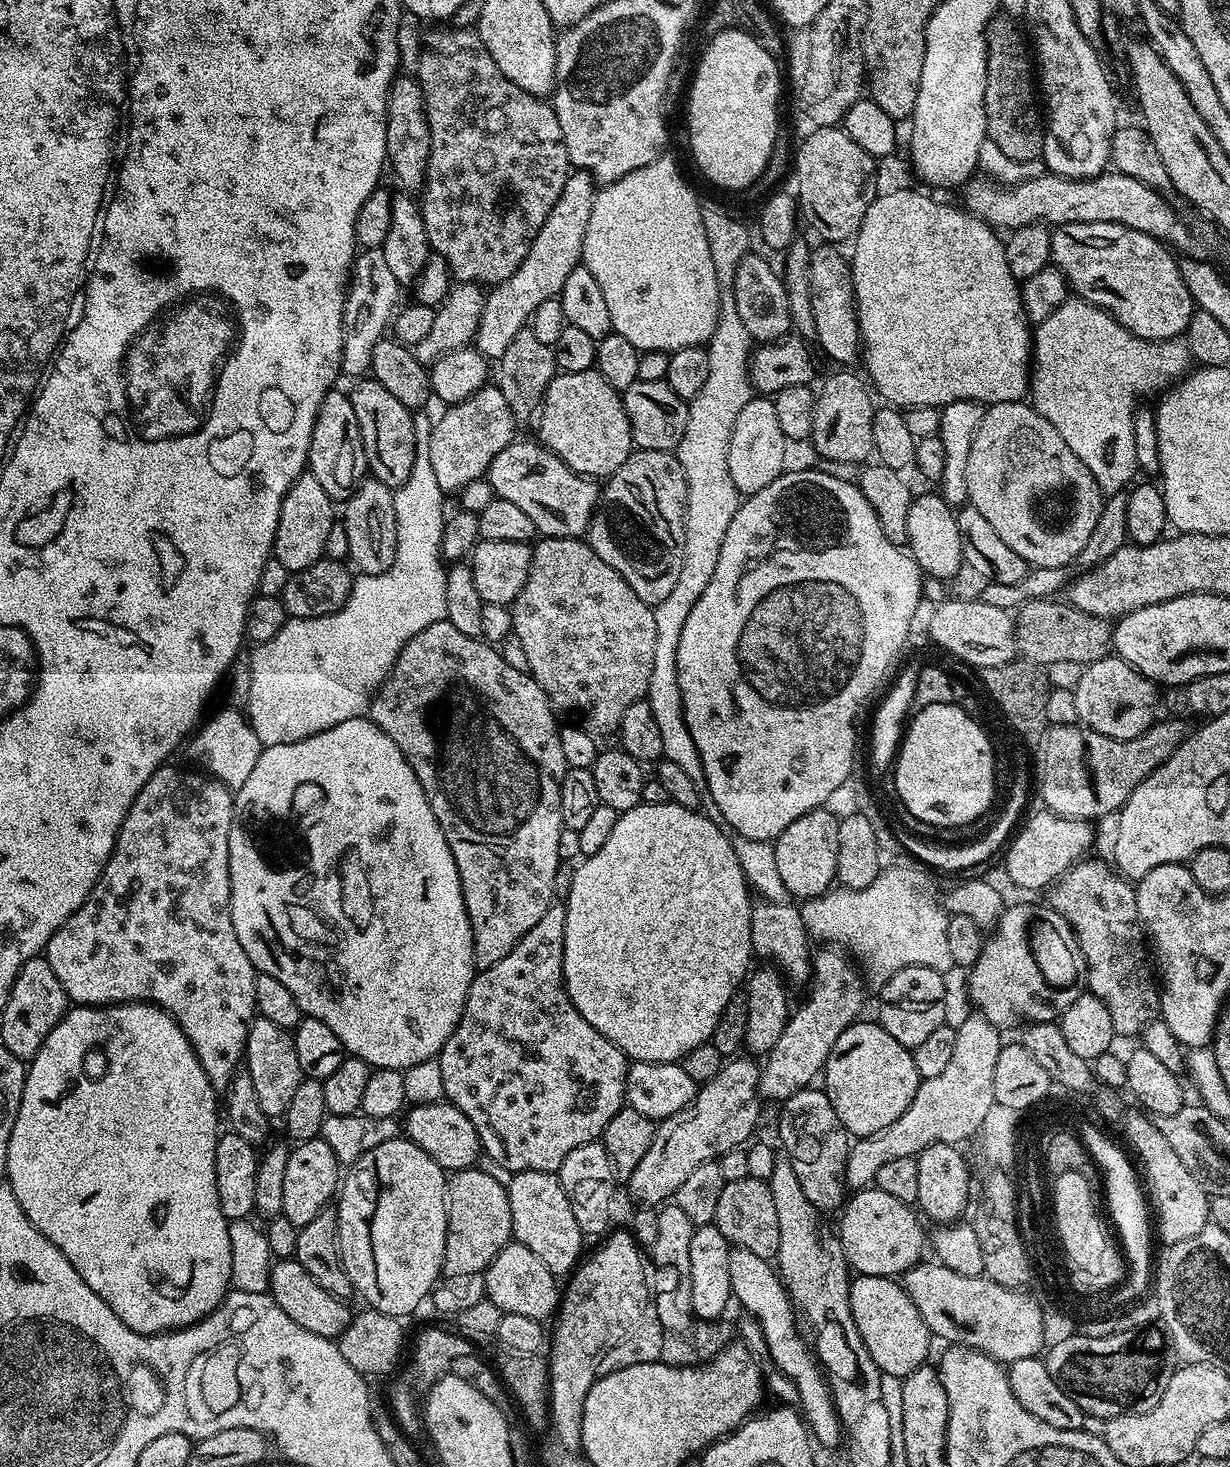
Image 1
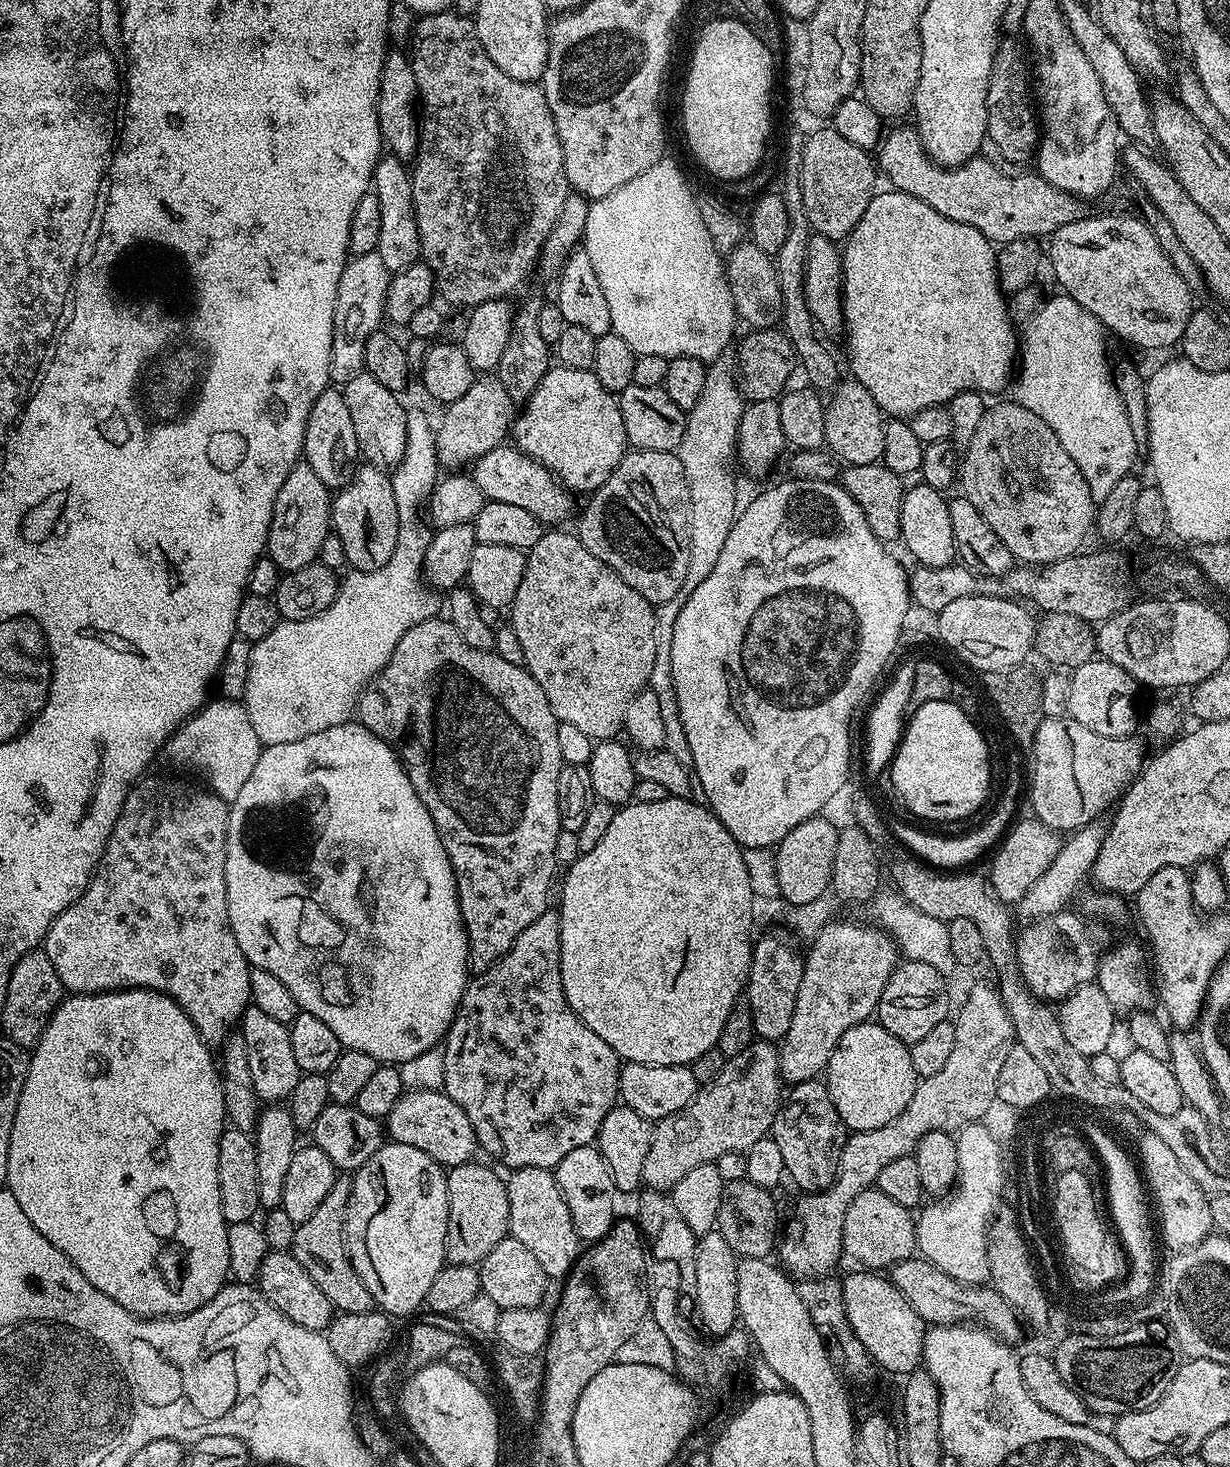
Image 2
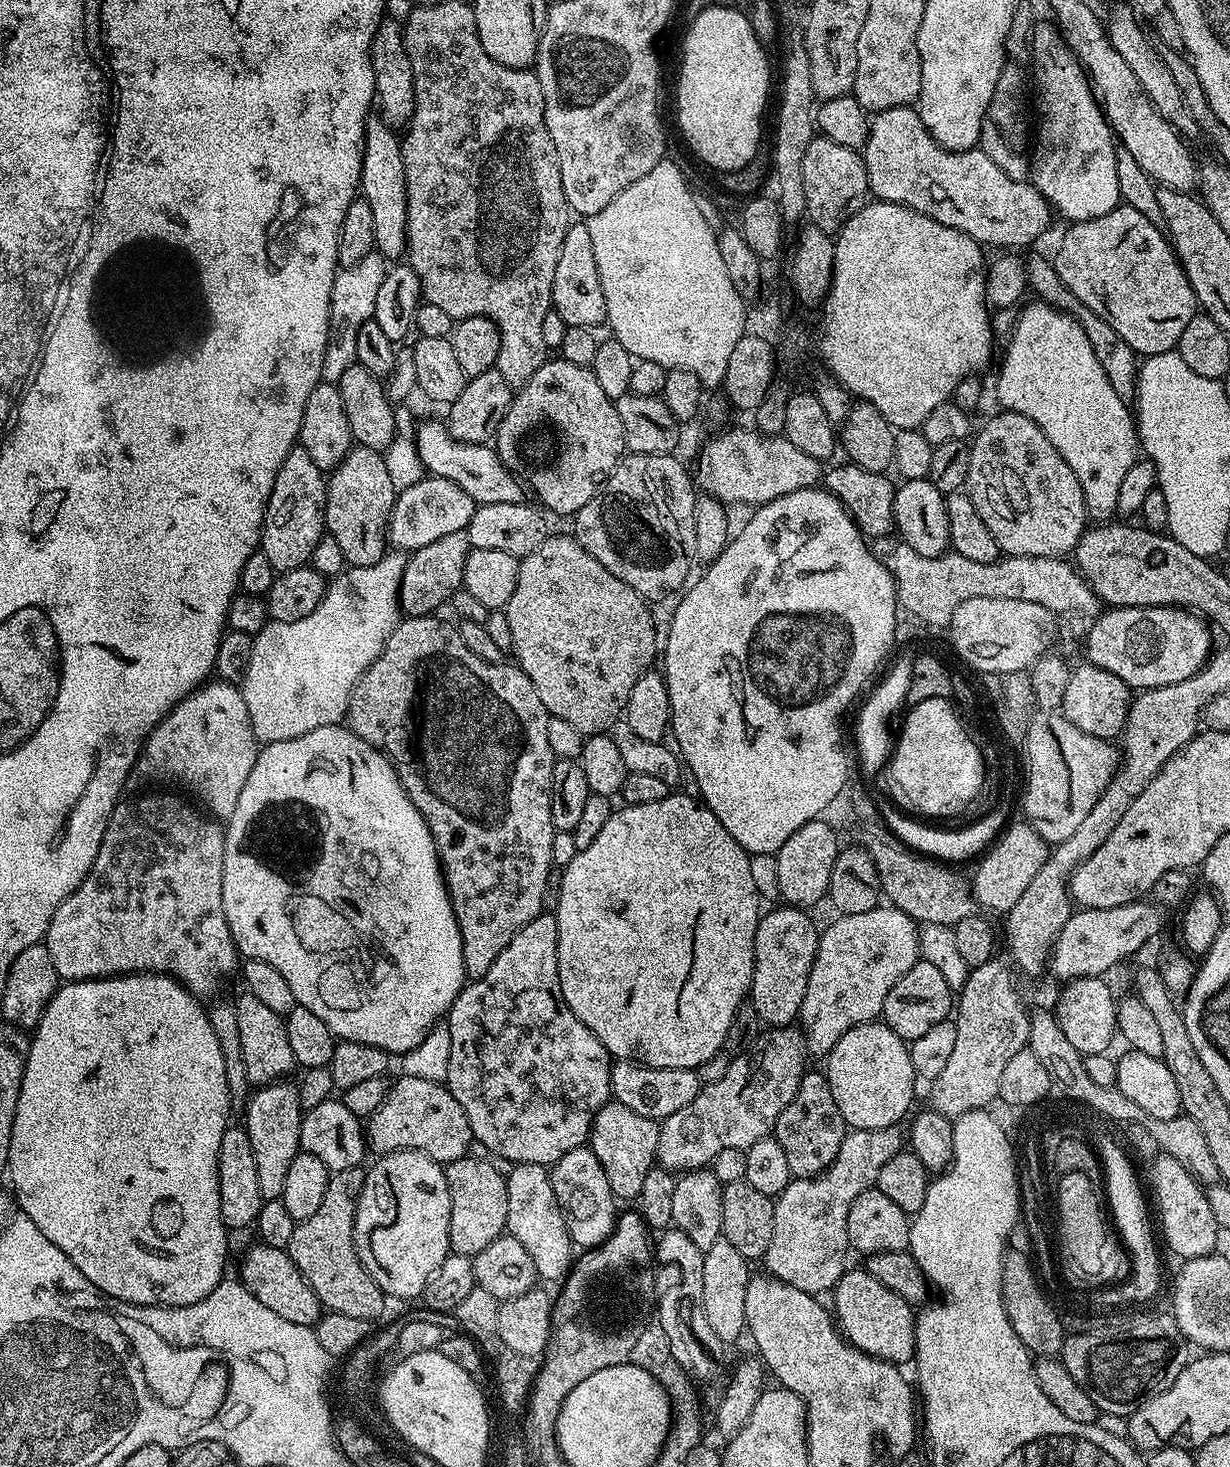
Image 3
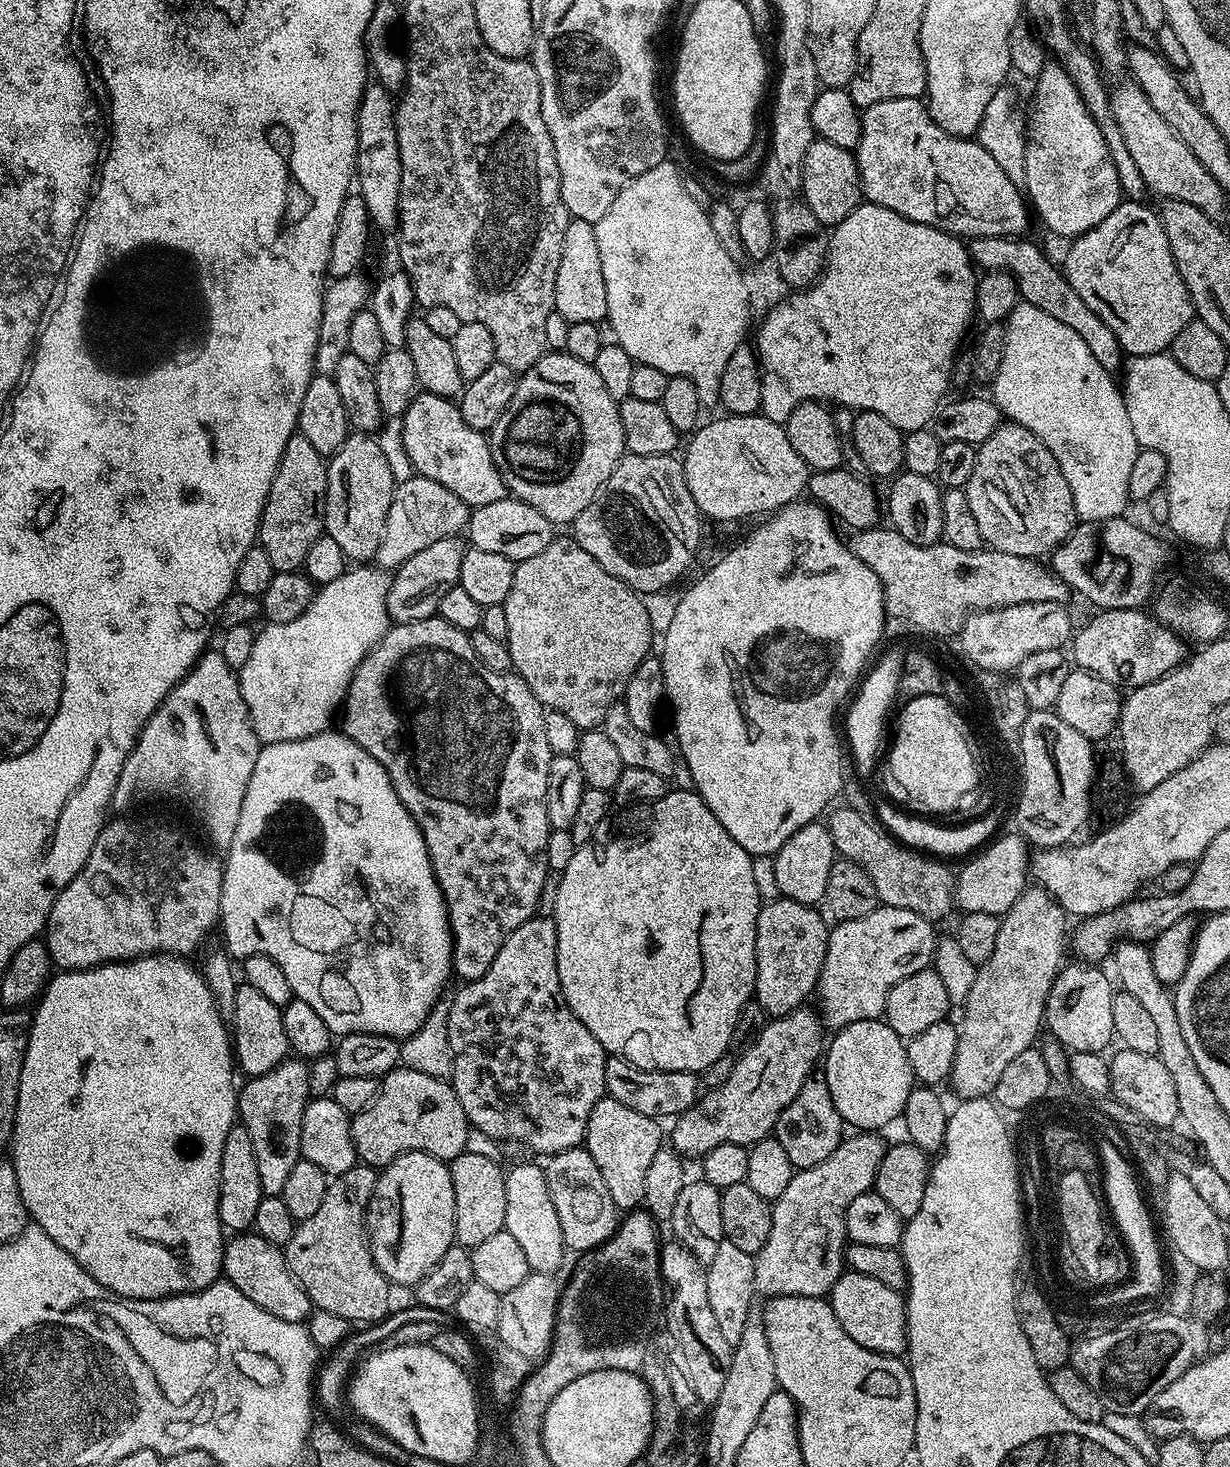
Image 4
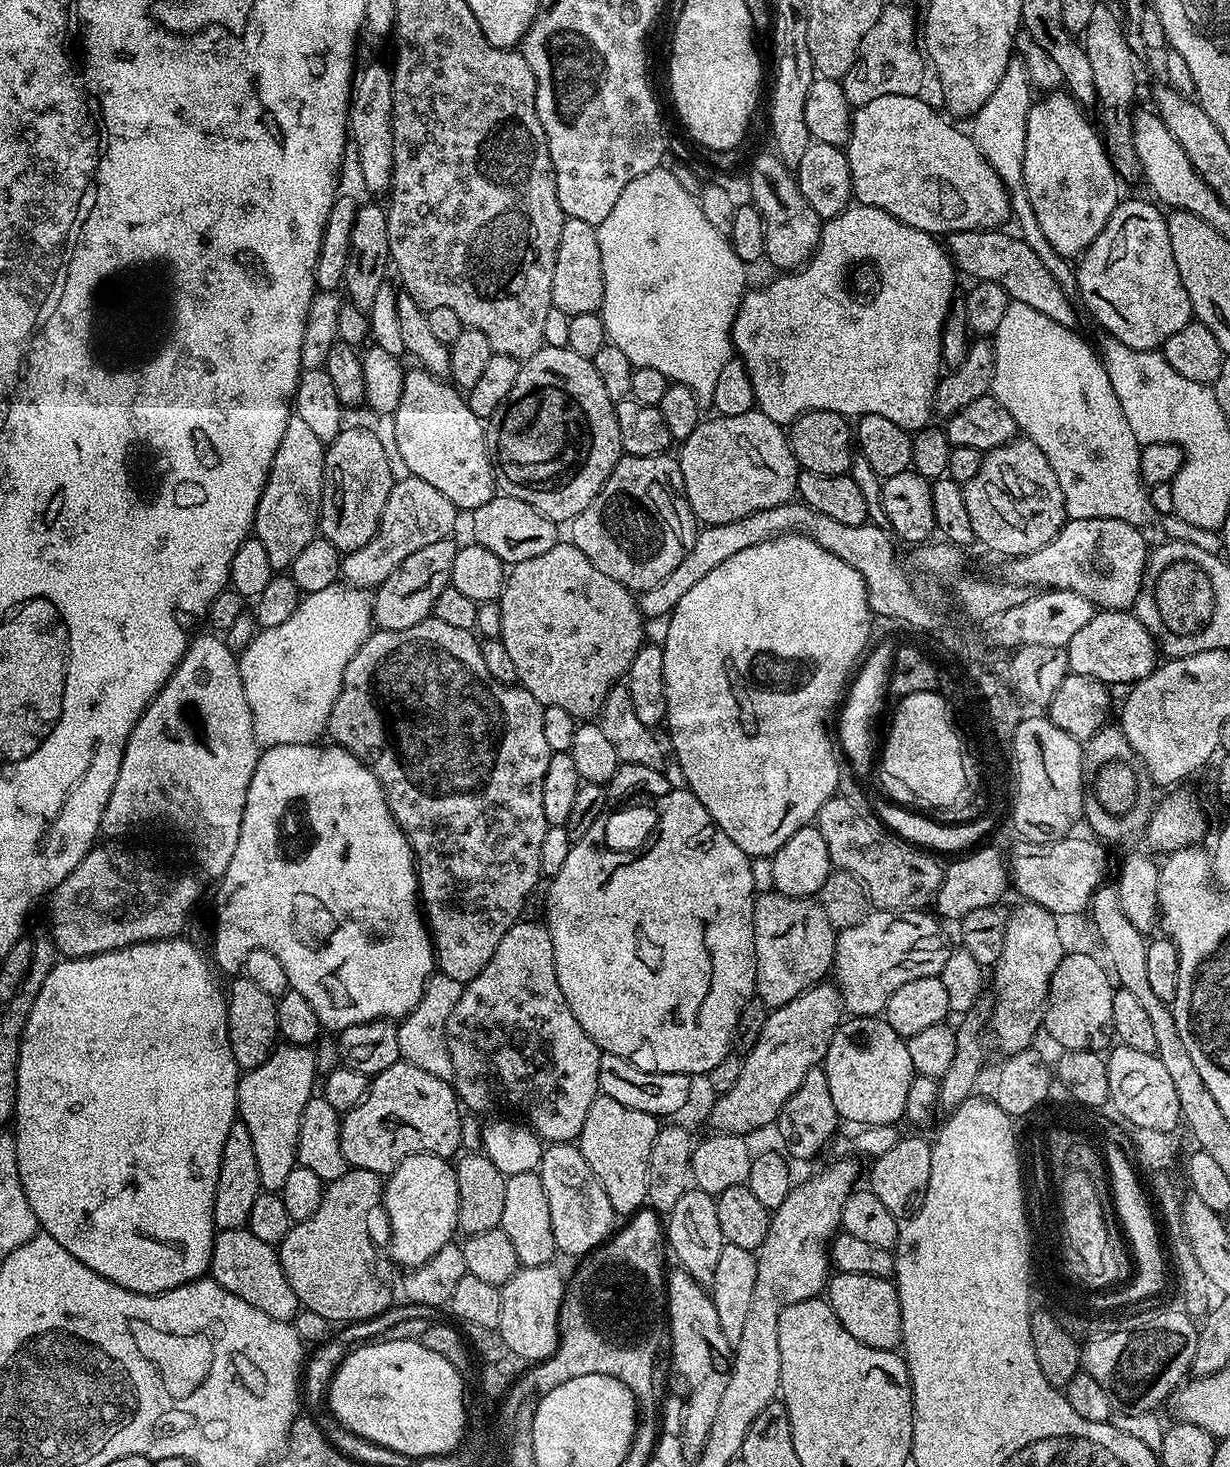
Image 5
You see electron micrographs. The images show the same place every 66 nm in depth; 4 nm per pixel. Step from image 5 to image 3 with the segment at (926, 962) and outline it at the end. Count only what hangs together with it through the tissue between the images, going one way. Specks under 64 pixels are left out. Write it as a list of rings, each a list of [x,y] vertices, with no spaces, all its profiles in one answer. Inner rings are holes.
[[[877,906],[861,914],[842,914],[835,918],[834,922],[821,929],[818,950],[798,1017],[799,1025],[805,1028],[807,1051],[820,1057],[832,1051],[846,1030],[875,1021],[883,1013],[886,996],[898,978],[902,978],[920,959],[919,927],[906,913],[894,907]]]

